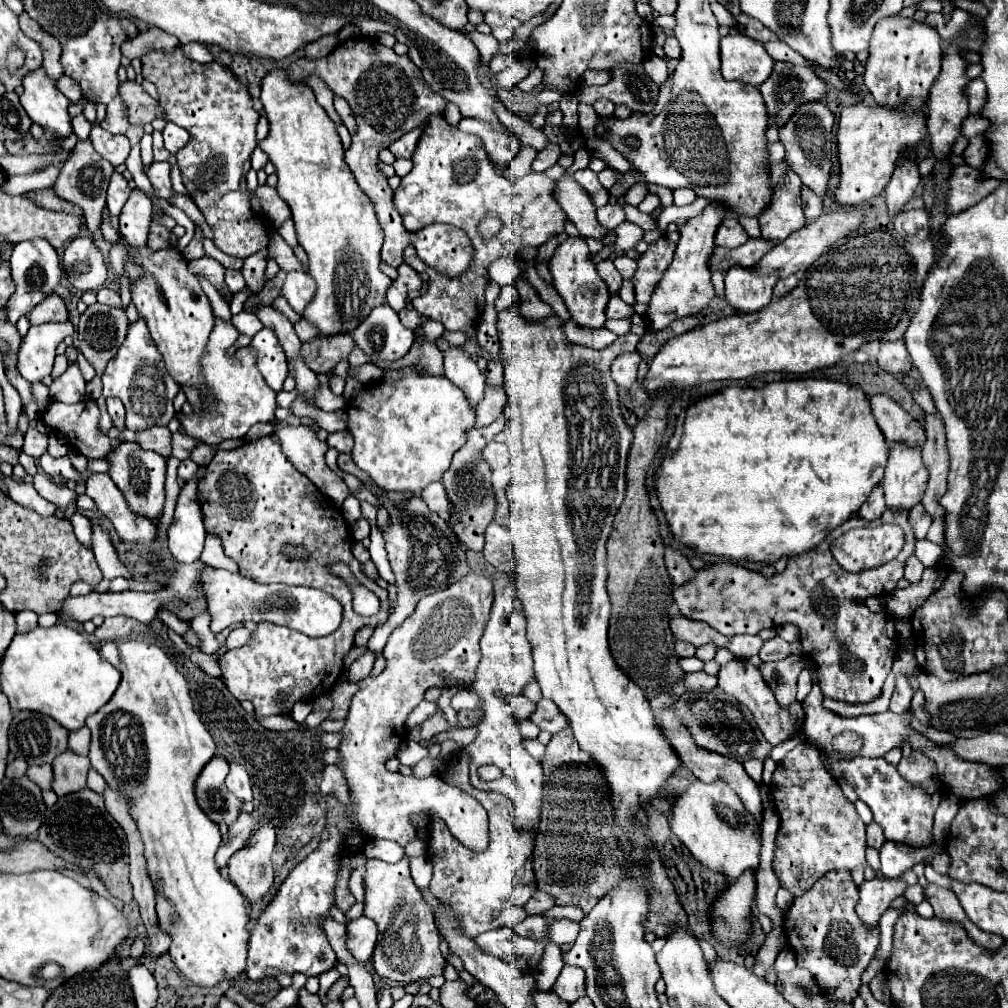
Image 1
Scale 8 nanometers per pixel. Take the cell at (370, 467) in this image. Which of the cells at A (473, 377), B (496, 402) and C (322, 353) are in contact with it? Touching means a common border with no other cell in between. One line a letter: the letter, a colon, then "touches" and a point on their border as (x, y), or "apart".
A: touches (461, 390)
B: touches (476, 417)
C: apart

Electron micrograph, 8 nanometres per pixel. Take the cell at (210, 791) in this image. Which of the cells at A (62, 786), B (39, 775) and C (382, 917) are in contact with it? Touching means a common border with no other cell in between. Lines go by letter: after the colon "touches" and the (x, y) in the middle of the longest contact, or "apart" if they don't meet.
A: apart
B: apart
C: apart

